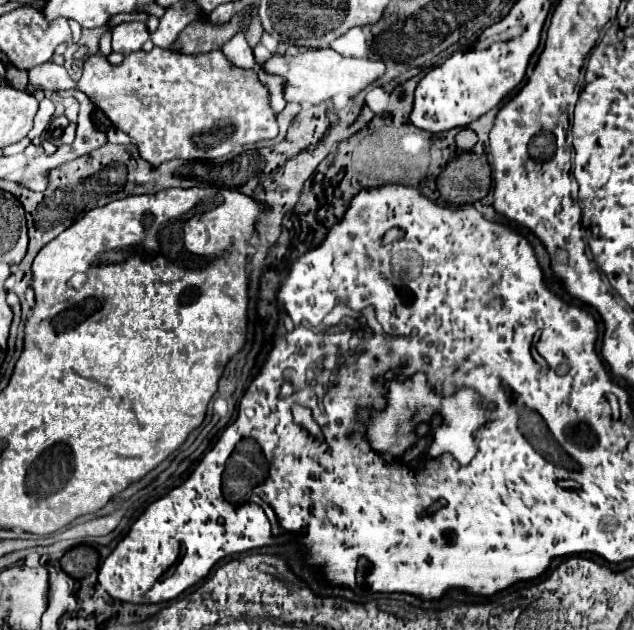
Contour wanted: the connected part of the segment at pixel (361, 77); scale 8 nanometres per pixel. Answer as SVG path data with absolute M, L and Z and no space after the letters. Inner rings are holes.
M322 48L322 50L306 50L306 52L300 52L298 56L272 54L262 64L262 70L266 74L276 74L284 80L286 102L320 104L330 100L336 94L348 94L350 98L356 96L362 88L366 88L378 76L382 76L386 66L382 62L374 62L368 58L344 58L332 48Z

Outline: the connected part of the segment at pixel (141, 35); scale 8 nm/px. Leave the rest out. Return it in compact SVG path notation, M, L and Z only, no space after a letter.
M122 22L120 26L112 28L112 50L130 54L142 48L142 44L150 38L150 32L144 22Z

